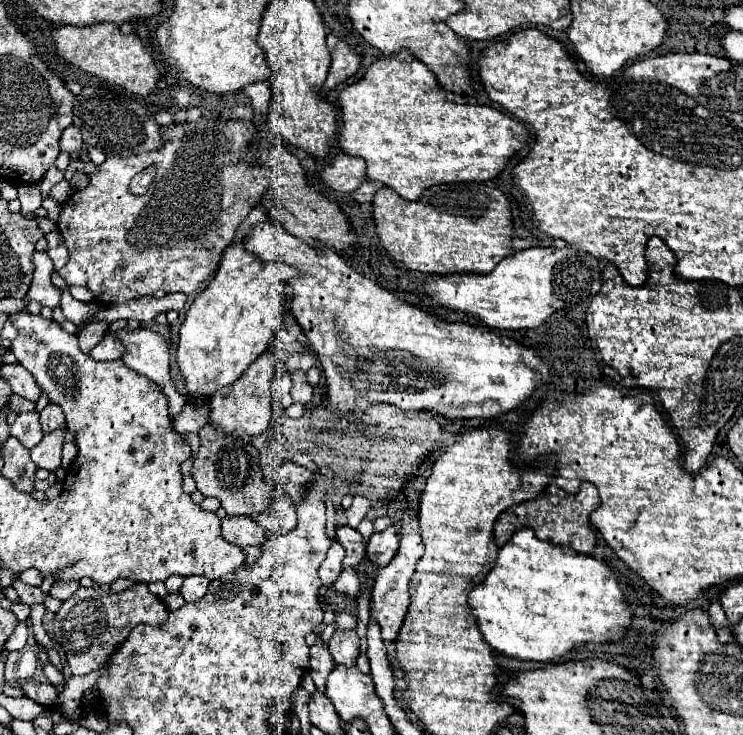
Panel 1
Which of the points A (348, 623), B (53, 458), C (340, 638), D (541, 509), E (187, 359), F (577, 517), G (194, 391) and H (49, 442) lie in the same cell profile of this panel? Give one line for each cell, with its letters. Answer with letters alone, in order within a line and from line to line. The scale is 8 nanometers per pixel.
A
B H
C
D F
E G

